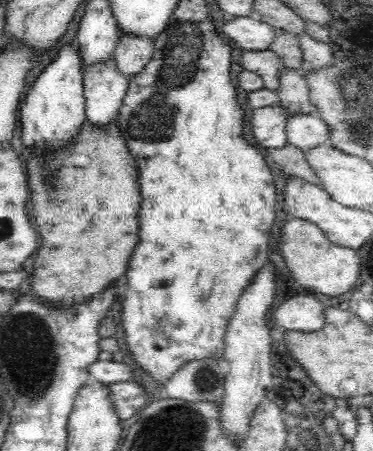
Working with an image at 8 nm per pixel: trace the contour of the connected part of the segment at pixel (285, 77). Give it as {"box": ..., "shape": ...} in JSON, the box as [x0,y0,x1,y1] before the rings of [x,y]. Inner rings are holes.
{"box":[272,66,314,114],"shape":[[[281,66],[277,70],[277,85],[272,91],[277,98],[275,104],[280,108],[284,108],[288,114],[308,114],[314,112],[313,108],[309,106],[308,89],[303,78],[301,78],[300,71]]]}

